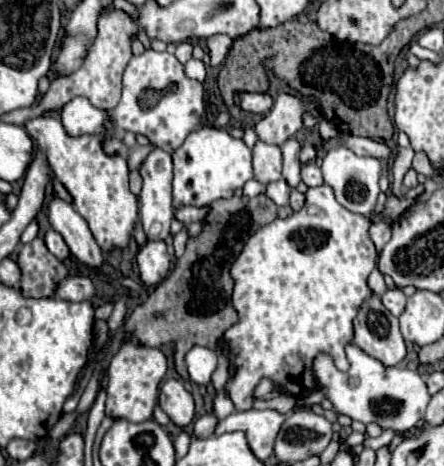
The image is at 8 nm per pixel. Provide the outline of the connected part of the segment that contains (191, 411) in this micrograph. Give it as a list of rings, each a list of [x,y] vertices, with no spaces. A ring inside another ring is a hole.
[[[167,380],[159,392],[159,406],[171,418],[173,424],[185,428],[195,416],[195,402],[191,392],[185,390],[181,380]]]

